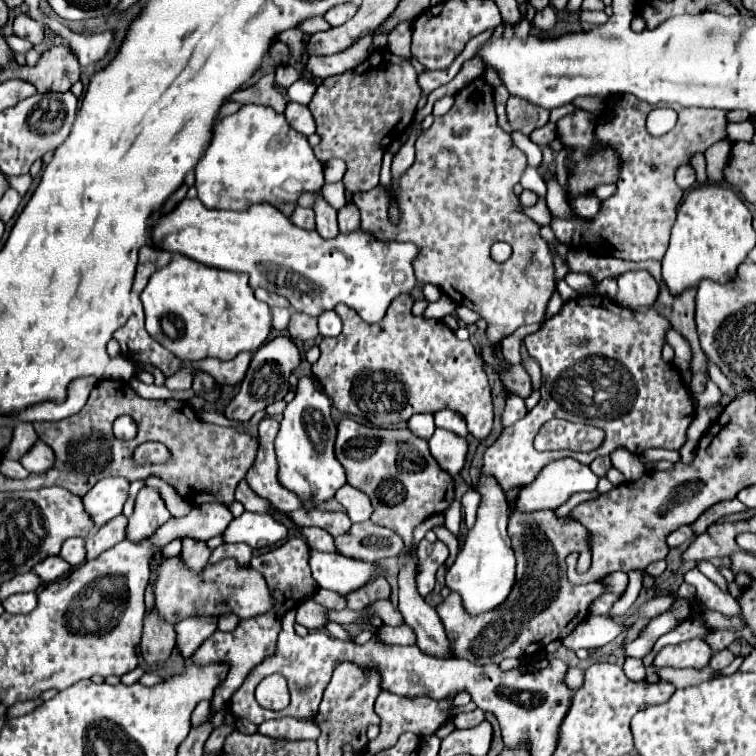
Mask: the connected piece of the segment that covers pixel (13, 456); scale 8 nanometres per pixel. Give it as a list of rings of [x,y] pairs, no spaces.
[[[19,422],[13,430],[13,438],[9,442],[9,446],[3,448],[1,456],[3,458],[9,458],[9,460],[21,460],[21,456],[31,450],[35,446],[35,442],[39,440],[33,424],[29,422]]]

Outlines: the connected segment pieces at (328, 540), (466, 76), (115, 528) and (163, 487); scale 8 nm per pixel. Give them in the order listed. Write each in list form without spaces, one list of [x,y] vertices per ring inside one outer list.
[[[299,528],[299,532],[307,538],[307,544],[321,552],[335,552],[333,536],[327,534],[323,528]]]
[[[475,55],[473,58],[469,58],[469,60],[461,66],[459,74],[457,74],[451,82],[439,86],[437,90],[433,90],[433,92],[427,96],[427,98],[429,98],[429,100],[427,100],[427,106],[425,106],[423,110],[417,110],[415,120],[421,122],[427,114],[431,114],[431,108],[433,108],[435,100],[439,100],[439,98],[443,98],[443,96],[447,96],[447,94],[457,94],[457,90],[461,90],[461,88],[463,88],[465,84],[469,84],[471,80],[479,78],[482,72],[484,72],[484,67],[480,56]]]
[[[121,514],[109,520],[105,526],[97,528],[97,532],[85,540],[87,560],[93,560],[95,556],[103,554],[107,548],[113,548],[115,544],[125,540],[125,526],[127,526],[127,518]]]
[[[149,476],[145,480],[147,486],[155,486],[159,488],[159,494],[163,496],[163,502],[167,504],[167,510],[175,516],[175,518],[183,518],[187,512],[191,512],[191,504],[187,504],[173,488],[169,488],[161,478],[155,478],[155,476]]]

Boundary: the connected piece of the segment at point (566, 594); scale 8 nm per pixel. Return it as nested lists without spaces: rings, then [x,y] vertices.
[[[513,512],[509,518],[509,536],[513,542],[513,550],[517,556],[517,582],[509,598],[495,610],[483,614],[483,616],[469,616],[463,610],[459,594],[451,592],[447,598],[443,598],[435,610],[445,626],[447,638],[451,642],[451,656],[453,658],[465,658],[475,664],[499,664],[503,658],[521,658],[525,656],[525,650],[539,650],[541,644],[549,644],[555,640],[555,630],[563,628],[563,638],[573,632],[577,624],[583,622],[589,604],[603,594],[601,584],[589,584],[589,586],[573,586],[567,580],[567,568],[565,568],[565,556],[579,550],[585,552],[587,548],[587,530],[571,522],[567,518],[555,518],[553,512],[533,512],[533,514],[521,514]]]

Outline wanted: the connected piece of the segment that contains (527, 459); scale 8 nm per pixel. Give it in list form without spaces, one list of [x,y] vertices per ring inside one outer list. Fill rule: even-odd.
[[[597,292],[577,296],[575,300],[567,300],[557,314],[553,314],[535,334],[529,334],[523,340],[529,356],[537,360],[543,372],[541,400],[533,410],[527,412],[525,418],[505,428],[499,440],[487,448],[483,456],[481,474],[495,476],[497,484],[507,492],[511,488],[533,482],[533,478],[545,464],[565,456],[571,456],[581,464],[591,464],[597,456],[605,456],[619,446],[627,448],[633,454],[641,454],[647,448],[679,450],[685,442],[685,432],[691,420],[695,418],[695,408],[691,404],[691,392],[685,390],[681,384],[679,370],[675,368],[673,372],[673,366],[661,360],[661,348],[665,344],[667,328],[669,328],[669,322],[663,316],[659,316],[655,310],[639,314],[611,302],[611,298],[601,296]],[[551,418],[567,418],[571,422],[583,422],[595,428],[603,428],[605,432],[603,446],[595,448],[595,452],[571,452],[571,450],[537,452],[533,446],[533,440],[539,428]]]

